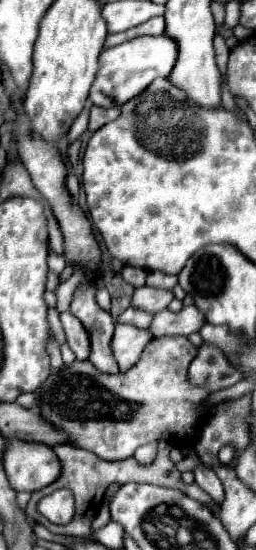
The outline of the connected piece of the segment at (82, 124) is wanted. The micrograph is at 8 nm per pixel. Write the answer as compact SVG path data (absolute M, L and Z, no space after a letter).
M88 99L83 111L75 119L71 129L67 134L67 140L69 144L80 138L81 135L87 130L89 122L89 111L91 106L92 103Z

